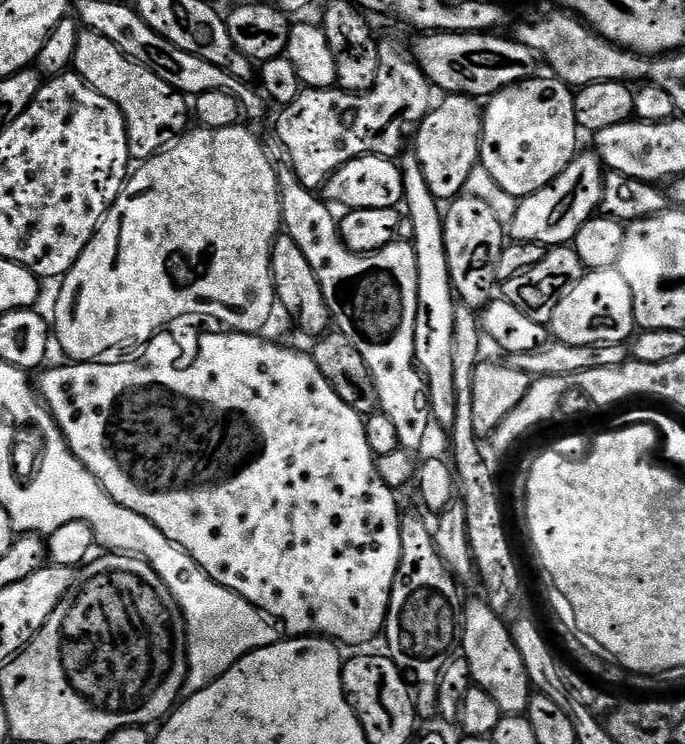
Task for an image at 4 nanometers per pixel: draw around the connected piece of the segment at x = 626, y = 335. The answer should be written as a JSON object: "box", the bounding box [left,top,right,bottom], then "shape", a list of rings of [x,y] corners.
{"box":[550,267,636,346],"shape":[[[619,267],[585,271],[582,282],[560,299],[550,321],[551,335],[570,346],[624,344],[636,331],[634,298]]]}

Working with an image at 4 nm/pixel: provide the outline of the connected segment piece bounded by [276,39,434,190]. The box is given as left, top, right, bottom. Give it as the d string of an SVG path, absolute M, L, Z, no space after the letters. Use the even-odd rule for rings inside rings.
M381 39L380 69L376 75L375 88L367 92L346 92L339 86L330 88L304 88L294 102L279 109L280 117L276 120L276 136L282 147L288 151L291 171L300 179L303 188L323 189L328 179L343 164L359 156L387 156L396 158L405 151L410 137L421 122L427 118L434 107L434 89L429 84L426 74L416 64L416 57L404 44L395 44L392 40Z

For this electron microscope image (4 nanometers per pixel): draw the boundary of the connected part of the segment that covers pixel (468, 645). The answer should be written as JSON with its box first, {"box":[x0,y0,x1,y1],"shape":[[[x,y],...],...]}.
{"box":[462,599,534,716],"shape":[[[469,599],[465,603],[462,613],[462,654],[466,662],[470,662],[473,685],[486,690],[486,694],[494,698],[500,713],[505,716],[527,713],[528,700],[534,694],[534,689],[528,682],[522,654],[518,654],[518,646],[514,646],[512,629],[505,617],[498,615],[488,605],[487,599]]]}

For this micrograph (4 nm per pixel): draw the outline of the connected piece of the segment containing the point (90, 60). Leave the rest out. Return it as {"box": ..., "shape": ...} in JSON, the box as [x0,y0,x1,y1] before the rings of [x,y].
{"box":[72,31,189,162],"shape":[[[81,31],[78,46],[74,50],[72,68],[76,75],[83,78],[90,87],[98,90],[98,94],[110,98],[110,102],[114,102],[114,106],[118,106],[118,110],[124,115],[124,121],[128,127],[128,154],[133,161],[143,162],[156,156],[165,148],[175,144],[185,132],[189,131],[189,97],[174,86],[162,82],[162,78],[158,78],[158,74],[150,74],[150,70],[146,70],[146,66],[134,62],[125,52],[118,50],[118,46],[114,46],[114,42],[110,42],[110,38],[102,38],[102,34],[97,32]]]}

